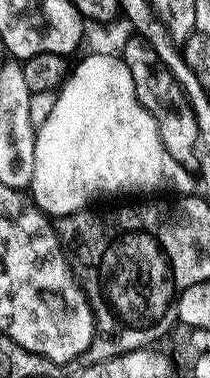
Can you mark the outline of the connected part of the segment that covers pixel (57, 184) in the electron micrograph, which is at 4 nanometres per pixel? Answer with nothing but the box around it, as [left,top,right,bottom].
[31,53,194,219]

